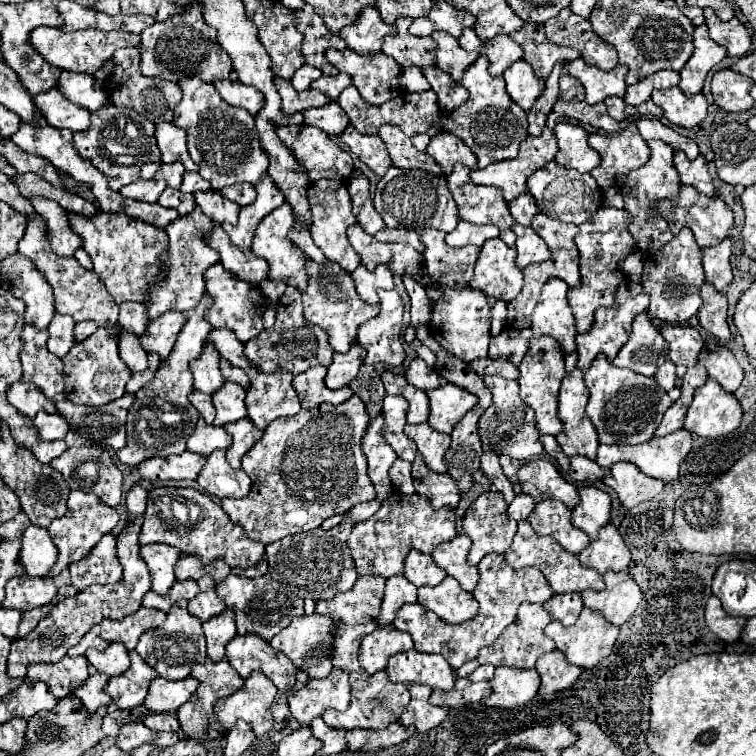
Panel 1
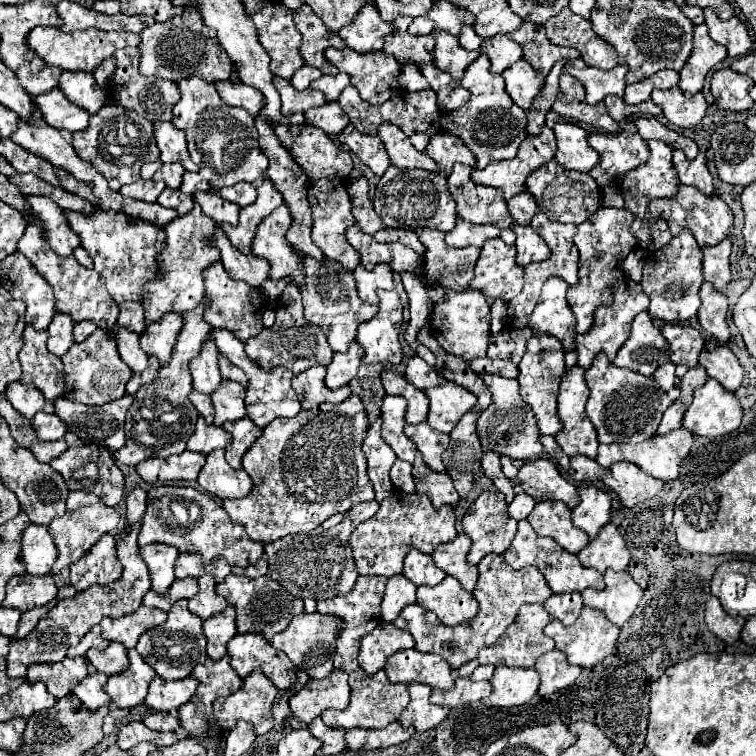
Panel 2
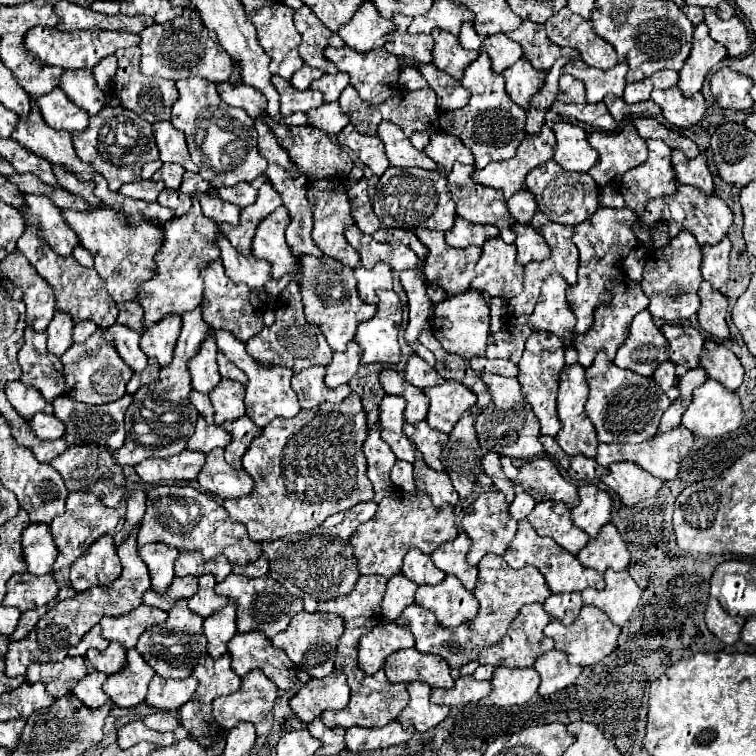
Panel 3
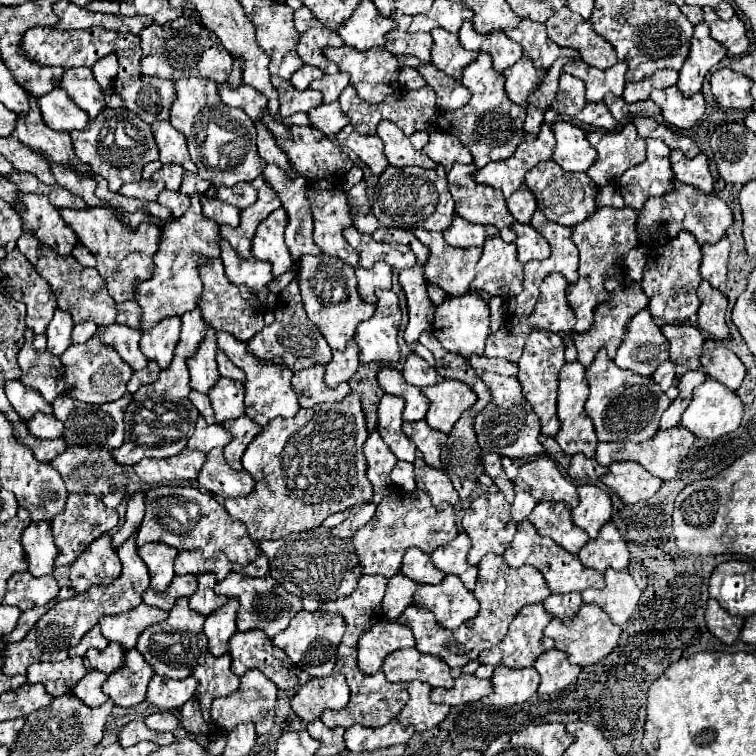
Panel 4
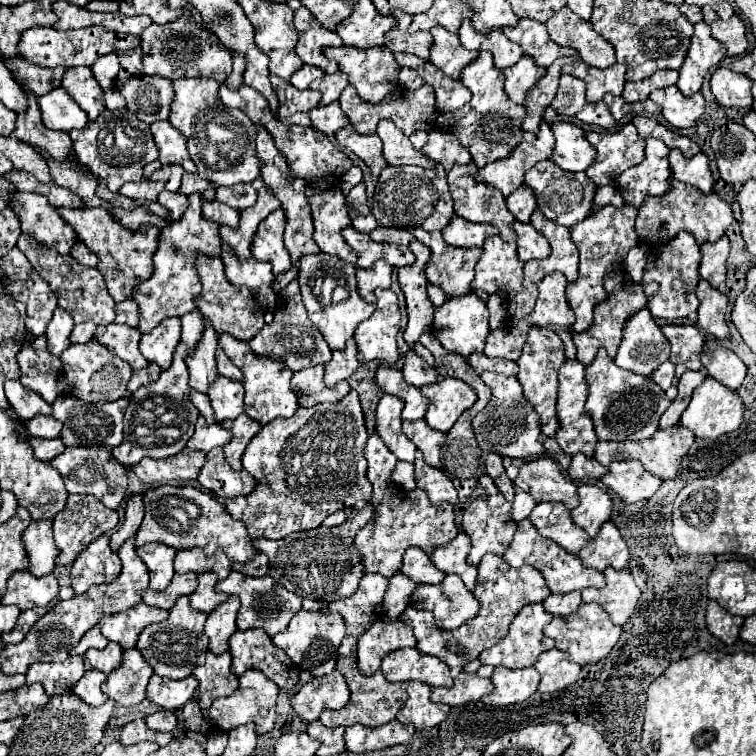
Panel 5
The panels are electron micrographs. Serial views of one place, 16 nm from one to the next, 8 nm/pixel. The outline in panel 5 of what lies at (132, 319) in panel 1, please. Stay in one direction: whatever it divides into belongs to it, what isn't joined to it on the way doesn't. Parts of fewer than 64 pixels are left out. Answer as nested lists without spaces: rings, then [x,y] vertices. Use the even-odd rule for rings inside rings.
[[[124,300],[116,304],[116,322],[138,326],[138,304],[134,300]]]

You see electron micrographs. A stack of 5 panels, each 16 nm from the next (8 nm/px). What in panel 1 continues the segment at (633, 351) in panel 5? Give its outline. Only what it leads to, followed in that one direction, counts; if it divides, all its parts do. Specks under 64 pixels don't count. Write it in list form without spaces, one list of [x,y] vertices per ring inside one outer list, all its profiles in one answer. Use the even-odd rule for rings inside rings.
[[[640,312],[632,322],[628,342],[620,348],[612,364],[630,368],[644,376],[654,376],[656,368],[668,358],[668,342],[652,324],[646,312]]]

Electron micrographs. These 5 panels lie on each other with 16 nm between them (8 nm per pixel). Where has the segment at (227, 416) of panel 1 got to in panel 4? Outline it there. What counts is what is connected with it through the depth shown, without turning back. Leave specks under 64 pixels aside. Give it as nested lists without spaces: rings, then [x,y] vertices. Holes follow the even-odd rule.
[[[220,378],[216,388],[208,392],[212,408],[216,412],[216,424],[224,420],[234,420],[244,414],[244,384],[228,378]]]

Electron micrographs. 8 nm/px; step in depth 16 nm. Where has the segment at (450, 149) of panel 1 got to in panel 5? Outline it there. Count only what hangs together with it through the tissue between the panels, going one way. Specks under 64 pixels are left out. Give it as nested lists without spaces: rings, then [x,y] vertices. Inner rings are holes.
[[[440,130],[430,132],[430,138],[428,138],[426,146],[422,148],[422,152],[428,158],[432,158],[434,162],[440,162],[446,172],[456,164],[468,164],[472,160],[470,152],[466,148],[462,148],[460,142],[452,134],[440,132]]]

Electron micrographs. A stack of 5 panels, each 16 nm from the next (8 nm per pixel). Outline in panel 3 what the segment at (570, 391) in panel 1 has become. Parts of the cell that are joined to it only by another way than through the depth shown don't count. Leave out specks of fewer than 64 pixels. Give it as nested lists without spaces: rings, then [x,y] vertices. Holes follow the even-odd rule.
[[[576,362],[576,364],[566,364],[560,372],[560,390],[558,390],[558,418],[562,422],[560,432],[556,434],[556,442],[560,444],[560,448],[568,454],[568,456],[576,456],[576,454],[584,454],[588,458],[594,458],[596,454],[596,430],[590,422],[590,418],[584,414],[584,404],[588,398],[588,384],[584,378],[584,368]]]

